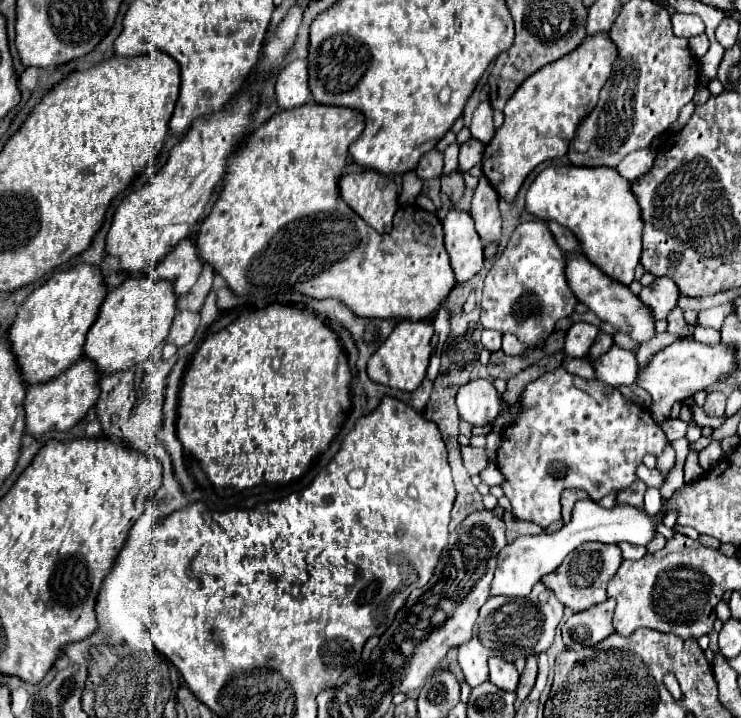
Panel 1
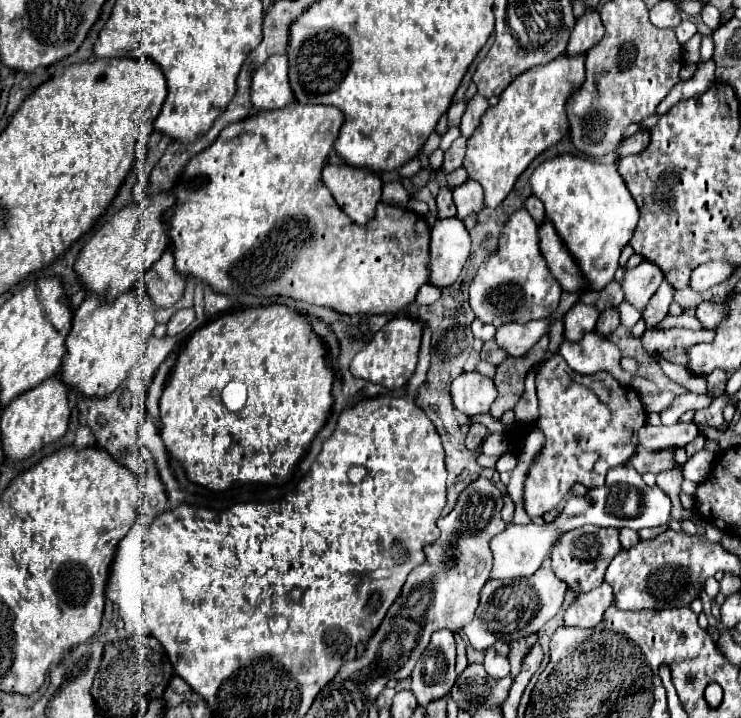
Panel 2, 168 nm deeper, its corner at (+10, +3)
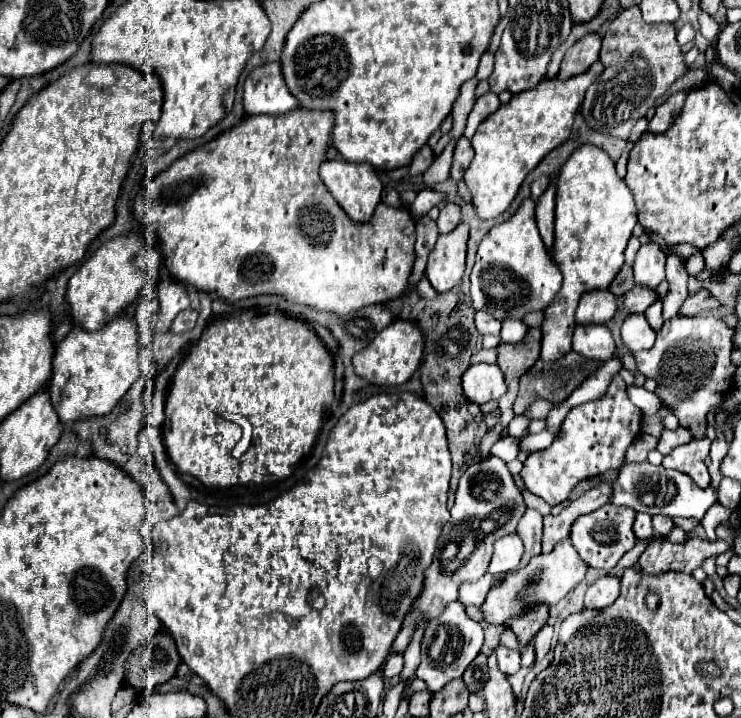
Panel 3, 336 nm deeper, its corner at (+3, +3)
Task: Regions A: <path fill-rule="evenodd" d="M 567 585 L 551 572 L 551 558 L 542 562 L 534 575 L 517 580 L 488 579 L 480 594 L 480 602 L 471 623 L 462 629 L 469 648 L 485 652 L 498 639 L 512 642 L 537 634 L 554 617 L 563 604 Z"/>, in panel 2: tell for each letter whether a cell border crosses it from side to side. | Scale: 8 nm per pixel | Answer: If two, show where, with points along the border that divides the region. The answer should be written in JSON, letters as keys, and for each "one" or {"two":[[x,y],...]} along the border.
{"A":"one"}

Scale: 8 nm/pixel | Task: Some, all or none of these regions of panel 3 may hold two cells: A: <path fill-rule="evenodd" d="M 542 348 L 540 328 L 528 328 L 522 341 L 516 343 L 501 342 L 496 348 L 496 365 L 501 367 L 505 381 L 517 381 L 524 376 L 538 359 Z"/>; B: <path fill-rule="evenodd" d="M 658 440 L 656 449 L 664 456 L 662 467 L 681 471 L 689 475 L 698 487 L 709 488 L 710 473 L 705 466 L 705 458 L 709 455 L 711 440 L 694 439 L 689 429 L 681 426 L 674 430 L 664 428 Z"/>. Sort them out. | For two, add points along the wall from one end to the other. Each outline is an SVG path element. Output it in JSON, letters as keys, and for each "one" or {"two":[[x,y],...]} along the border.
{"A":"one","B":{"two":[[693,439],[688,439],[678,444],[663,455]]}}

